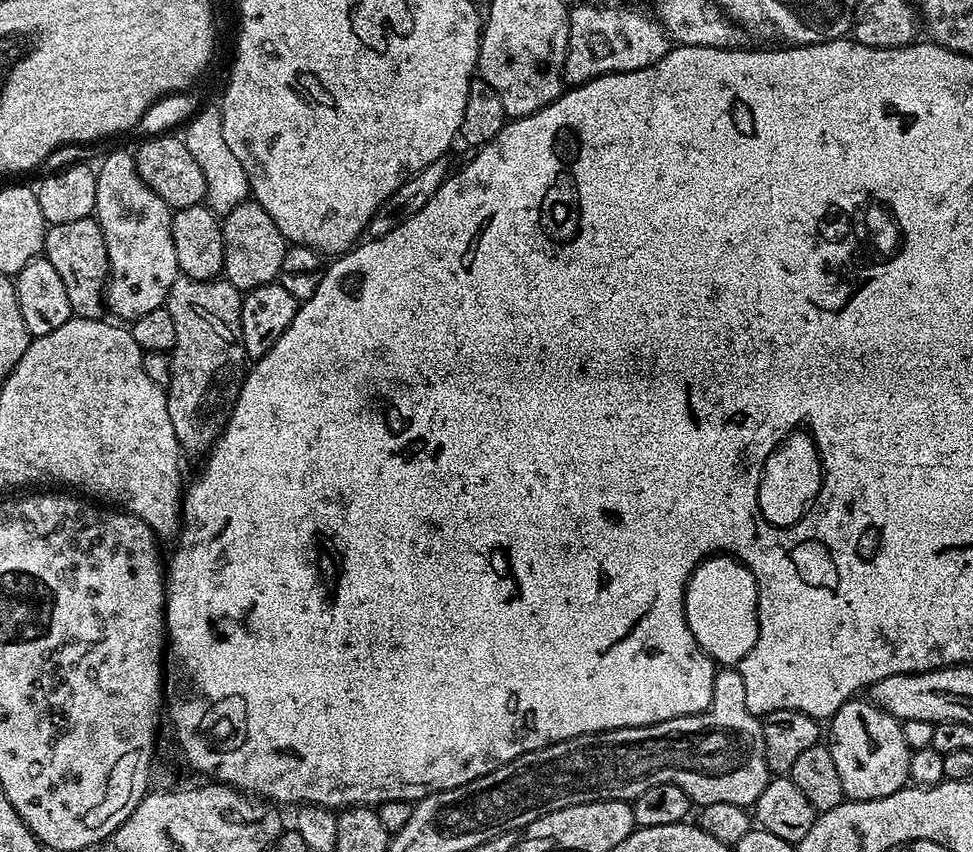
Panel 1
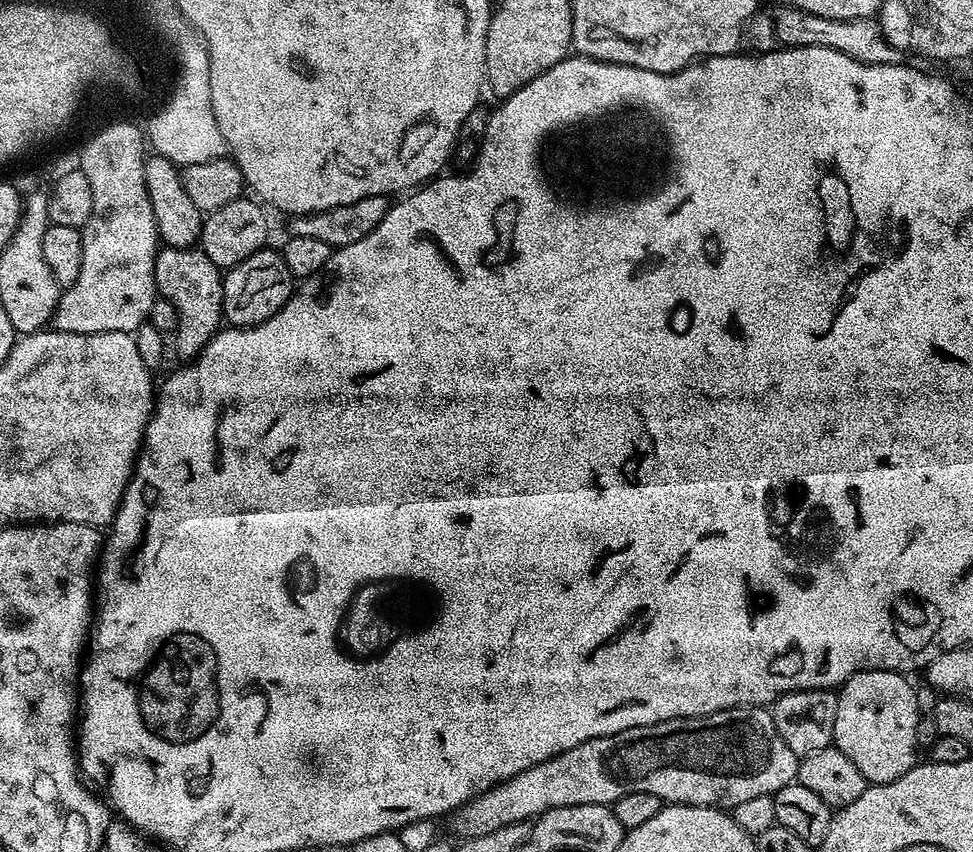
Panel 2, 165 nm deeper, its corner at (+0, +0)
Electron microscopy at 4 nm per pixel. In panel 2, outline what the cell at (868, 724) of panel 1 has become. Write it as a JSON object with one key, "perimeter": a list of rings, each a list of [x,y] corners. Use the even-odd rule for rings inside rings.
{"perimeter":[[[864,670],[856,672],[838,689],[832,744],[862,770],[869,784],[894,782],[918,763],[916,731],[922,709],[908,680],[911,679],[903,672]]]}

